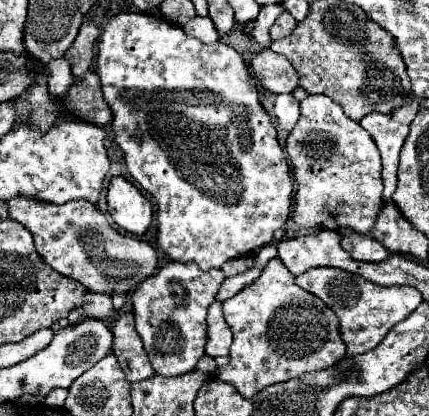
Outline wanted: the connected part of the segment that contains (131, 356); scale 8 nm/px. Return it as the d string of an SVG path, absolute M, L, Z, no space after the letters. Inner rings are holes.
M123 312L115 318L113 326L113 354L117 356L129 382L139 382L155 376L155 370L147 358L143 342L135 332L135 320L131 312Z

